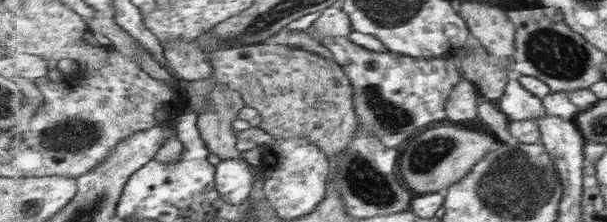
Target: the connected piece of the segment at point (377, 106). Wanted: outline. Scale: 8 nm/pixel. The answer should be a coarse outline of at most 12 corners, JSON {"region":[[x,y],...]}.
{"region":[[324,38],[366,131],[395,148],[447,119],[459,63]]}

